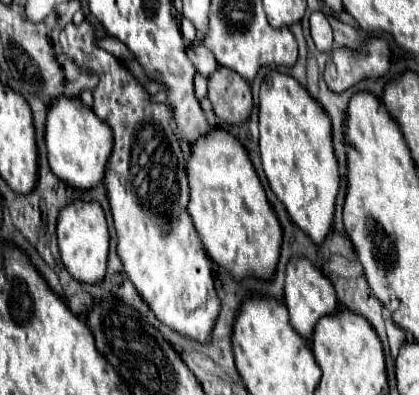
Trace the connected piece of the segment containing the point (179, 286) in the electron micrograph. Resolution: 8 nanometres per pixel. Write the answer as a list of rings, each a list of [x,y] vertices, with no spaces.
[[[87,21],[81,25],[69,23],[61,31],[61,47],[77,65],[99,75],[99,85],[93,91],[93,111],[115,135],[105,187],[115,219],[117,253],[123,269],[161,323],[183,337],[207,345],[221,311],[221,301],[211,275],[211,259],[187,211],[187,171],[181,145],[173,135],[171,111],[165,105],[149,103],[147,91],[131,71],[111,53],[95,45],[95,35]]]

